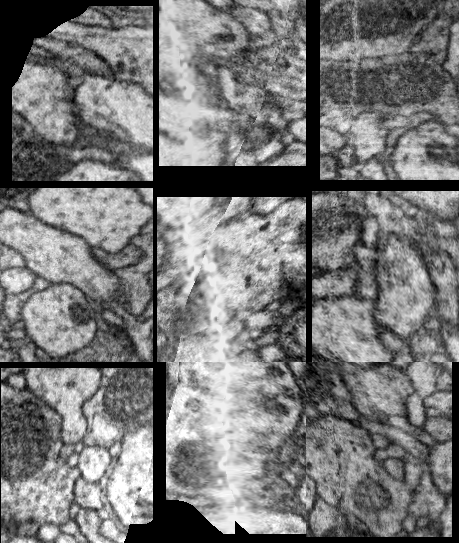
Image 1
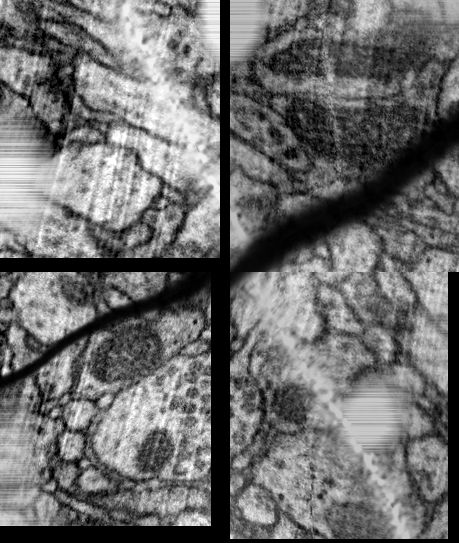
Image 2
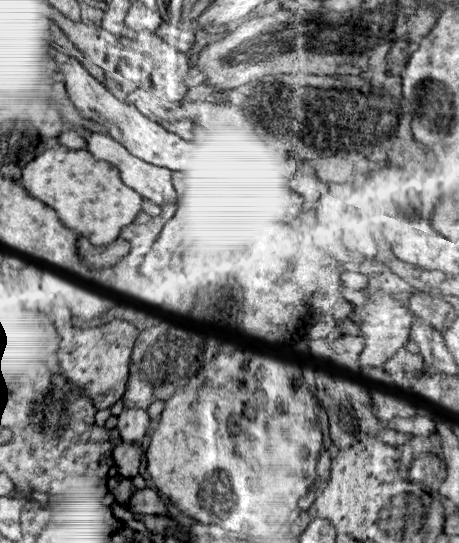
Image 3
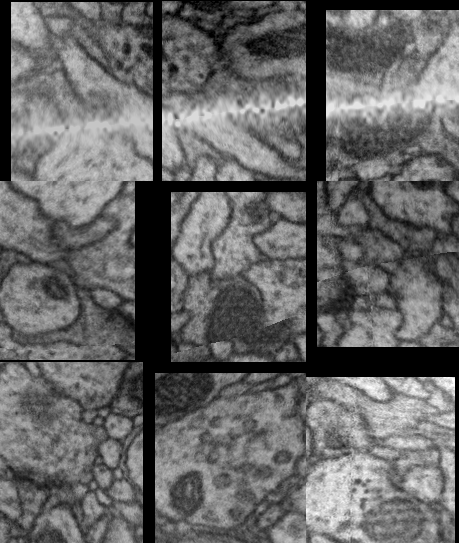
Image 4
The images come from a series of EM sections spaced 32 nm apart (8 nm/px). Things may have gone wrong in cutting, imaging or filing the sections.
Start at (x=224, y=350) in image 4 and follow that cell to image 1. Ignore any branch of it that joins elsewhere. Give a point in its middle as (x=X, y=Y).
(x=63, y=259)

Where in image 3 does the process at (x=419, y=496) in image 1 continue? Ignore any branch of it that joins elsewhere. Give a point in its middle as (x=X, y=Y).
(x=458, y=526)

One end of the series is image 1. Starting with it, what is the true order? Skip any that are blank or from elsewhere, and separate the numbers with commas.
1, 2, 3, 4

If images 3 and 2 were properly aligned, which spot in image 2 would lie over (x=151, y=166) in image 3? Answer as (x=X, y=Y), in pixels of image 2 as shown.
(x=173, y=146)

